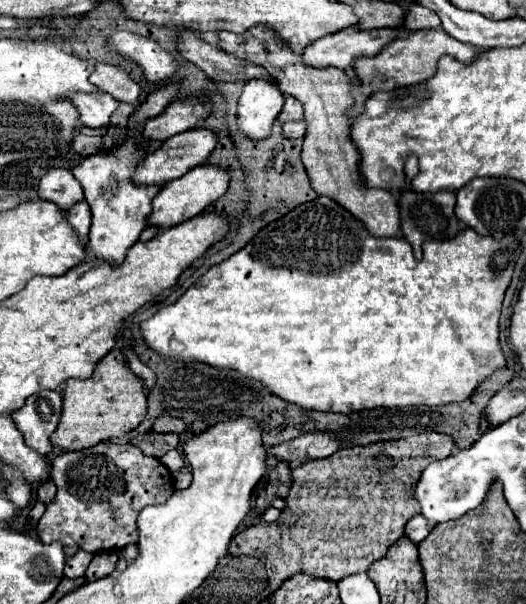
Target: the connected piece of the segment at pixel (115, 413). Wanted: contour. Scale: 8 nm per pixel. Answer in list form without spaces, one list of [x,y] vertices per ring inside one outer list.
[[[111,350],[93,370],[93,376],[87,380],[71,378],[65,382],[63,390],[63,410],[59,426],[51,436],[53,448],[63,452],[79,452],[91,448],[109,438],[119,438],[133,428],[147,414],[147,398],[143,382],[127,368],[121,350]]]

